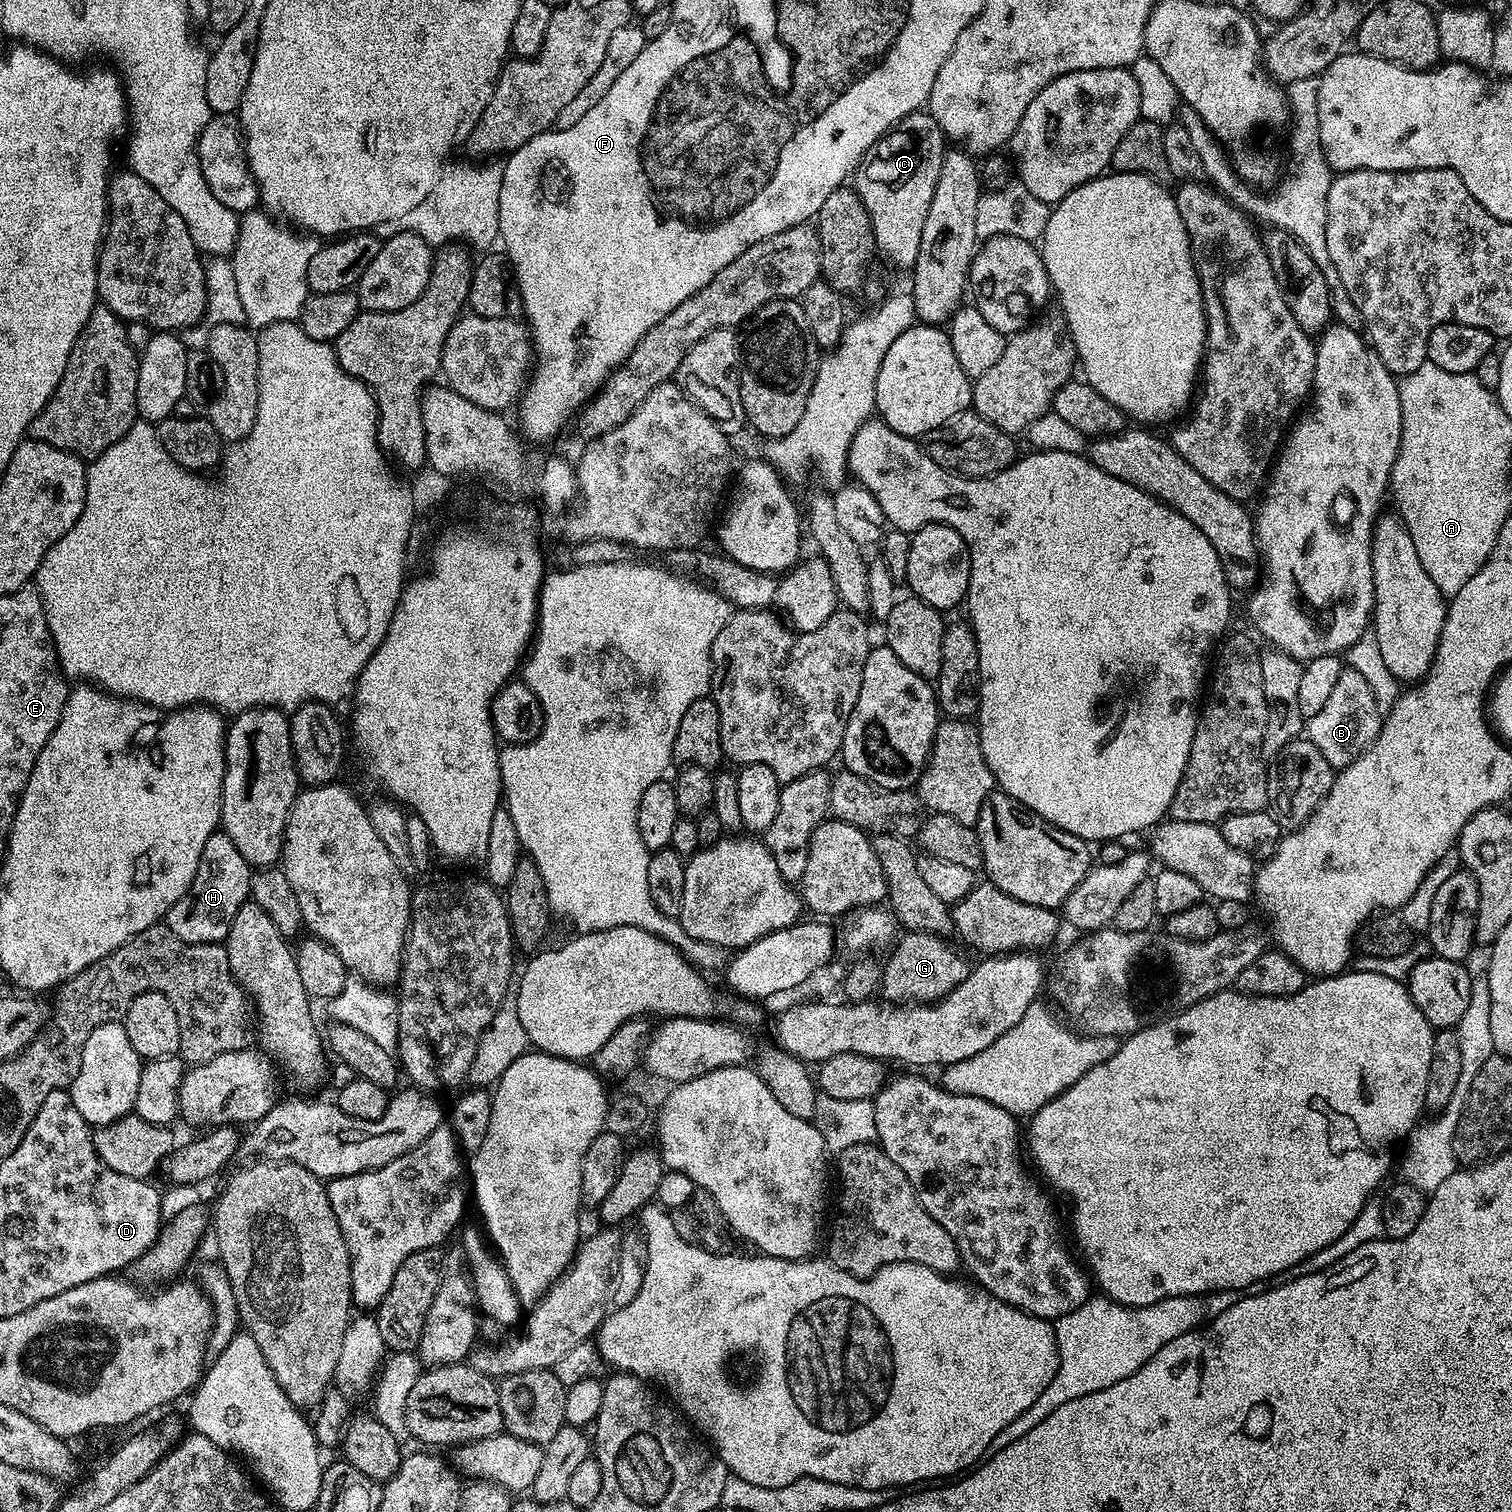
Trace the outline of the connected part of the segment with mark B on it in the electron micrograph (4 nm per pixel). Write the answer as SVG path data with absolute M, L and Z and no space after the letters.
M1344 666L1341 667L1338 682L1322 710L1307 717L1306 738L1311 744L1318 746L1318 750L1322 750L1322 758L1330 762L1333 770L1339 770L1363 754L1380 733L1381 723L1382 714L1374 702L1374 696L1370 694L1370 686L1362 678L1362 674L1358 674L1358 670Z

